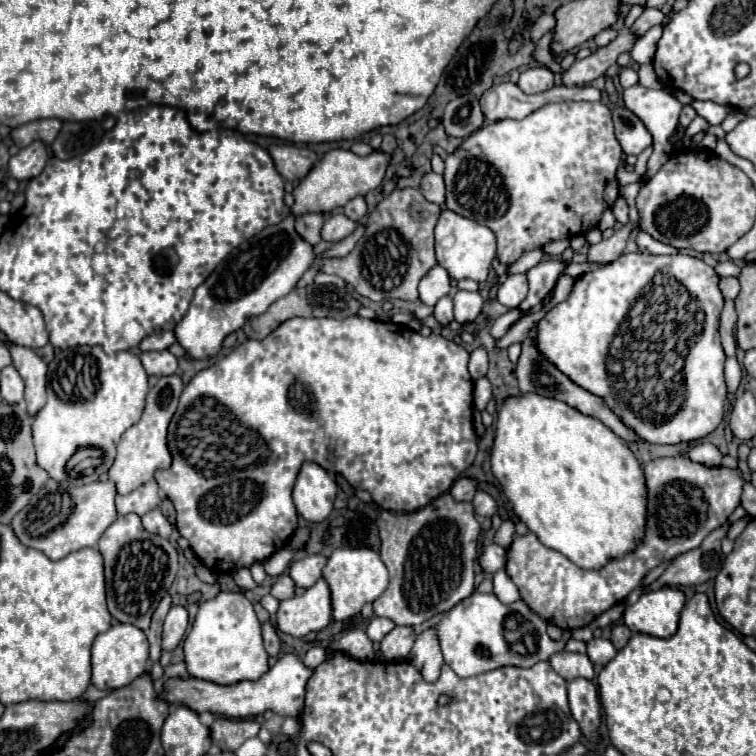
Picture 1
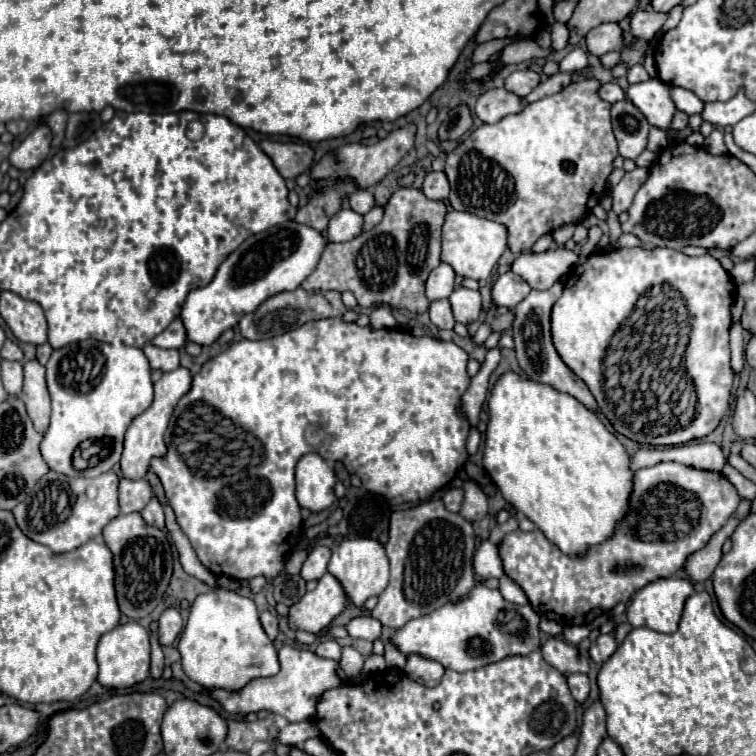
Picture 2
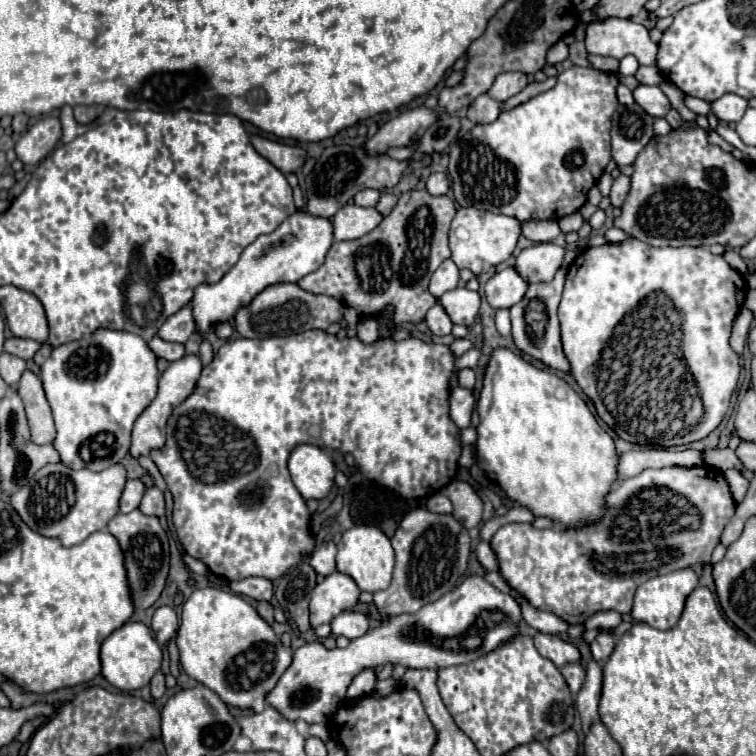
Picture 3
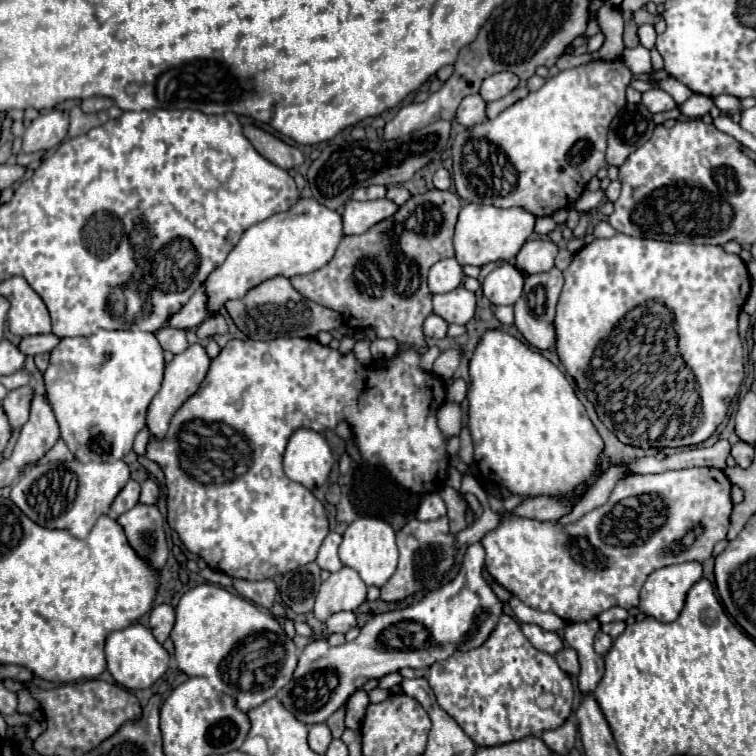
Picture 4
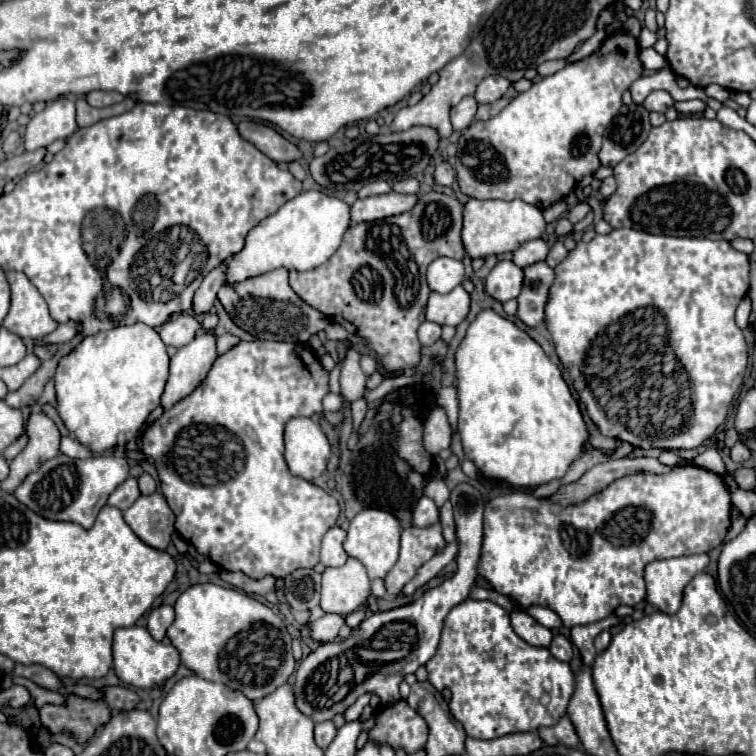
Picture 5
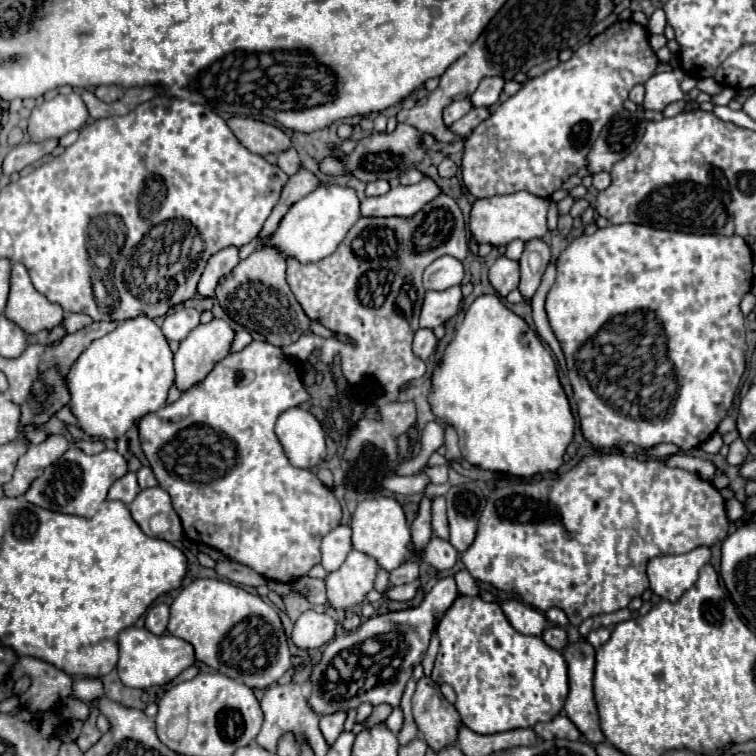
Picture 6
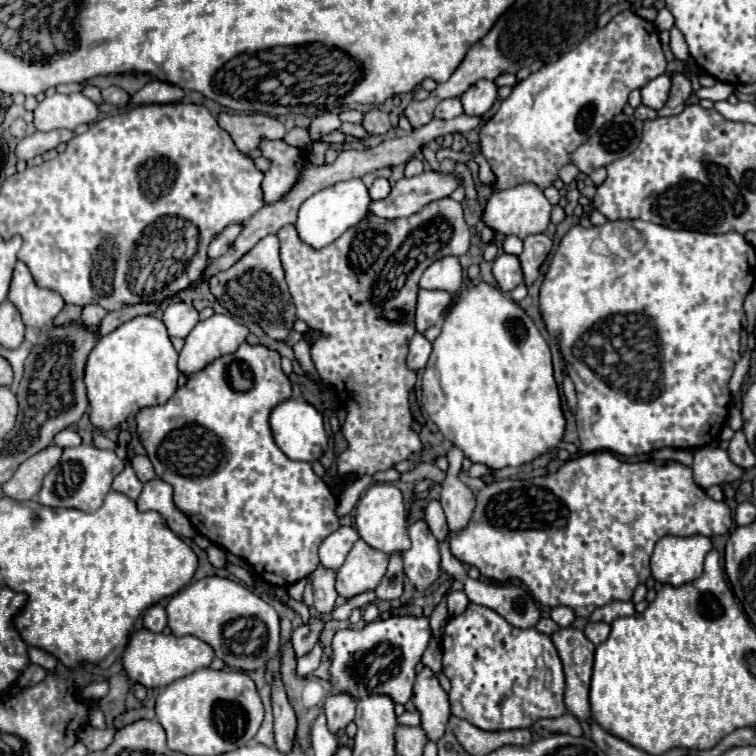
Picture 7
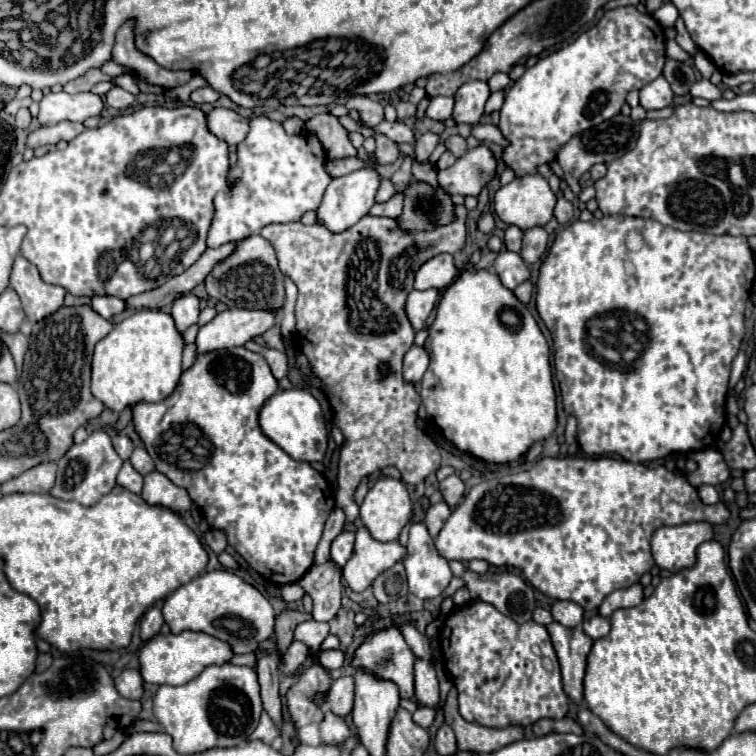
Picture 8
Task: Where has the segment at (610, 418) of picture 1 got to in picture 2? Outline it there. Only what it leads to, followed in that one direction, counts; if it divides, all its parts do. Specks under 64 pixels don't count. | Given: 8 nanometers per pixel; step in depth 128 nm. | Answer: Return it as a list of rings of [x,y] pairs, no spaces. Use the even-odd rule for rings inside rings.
[[[562,276],[552,288],[548,290],[532,290],[518,306],[510,308],[514,312],[514,322],[512,322],[512,338],[514,338],[514,350],[516,350],[516,360],[522,368],[522,372],[538,382],[550,384],[560,392],[566,392],[570,396],[574,396],[576,400],[580,400],[586,408],[590,410],[598,410],[598,404],[594,400],[594,396],[590,394],[590,390],[586,388],[586,384],[560,360],[554,344],[552,344],[552,334],[550,334],[550,312],[554,302],[562,296],[562,288],[564,288],[564,280],[566,276]]]

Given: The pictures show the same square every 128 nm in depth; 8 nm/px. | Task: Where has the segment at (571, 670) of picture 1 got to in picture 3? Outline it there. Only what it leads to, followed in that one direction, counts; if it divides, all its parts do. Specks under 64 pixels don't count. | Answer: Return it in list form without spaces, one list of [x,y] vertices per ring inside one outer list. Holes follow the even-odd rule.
[[[538,632],[534,636],[534,646],[542,656],[550,658],[558,668],[562,668],[566,662],[580,662],[582,660],[578,648],[572,642],[566,642],[554,634]]]

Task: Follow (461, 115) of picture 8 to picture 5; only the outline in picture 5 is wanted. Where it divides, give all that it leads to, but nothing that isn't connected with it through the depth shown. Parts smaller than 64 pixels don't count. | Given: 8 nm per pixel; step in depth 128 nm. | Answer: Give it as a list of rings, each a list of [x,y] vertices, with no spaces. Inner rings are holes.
[[[488,76],[478,84],[478,90],[474,94],[478,104],[488,104],[488,102],[496,102],[498,98],[504,96],[504,92],[510,88],[510,82],[502,76]]]

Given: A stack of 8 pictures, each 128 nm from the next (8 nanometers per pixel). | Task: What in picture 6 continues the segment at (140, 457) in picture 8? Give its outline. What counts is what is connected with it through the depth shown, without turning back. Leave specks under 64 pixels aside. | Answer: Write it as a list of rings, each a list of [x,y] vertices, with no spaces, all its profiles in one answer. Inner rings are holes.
[[[142,466],[136,474],[138,474],[138,484],[140,484],[140,488],[150,488],[150,486],[156,486],[156,484],[158,484],[156,478],[154,478],[154,474],[152,474],[152,470],[150,470],[148,466]]]

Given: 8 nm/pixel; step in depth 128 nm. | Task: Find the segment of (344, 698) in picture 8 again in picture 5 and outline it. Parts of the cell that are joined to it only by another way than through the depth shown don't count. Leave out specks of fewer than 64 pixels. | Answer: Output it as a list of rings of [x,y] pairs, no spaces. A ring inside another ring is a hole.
[[[326,720],[326,722],[316,724],[316,730],[314,730],[316,744],[318,744],[322,750],[326,750],[326,748],[330,746],[330,742],[334,740],[336,732],[338,732],[338,728],[334,726],[334,722],[332,722],[332,720]]]

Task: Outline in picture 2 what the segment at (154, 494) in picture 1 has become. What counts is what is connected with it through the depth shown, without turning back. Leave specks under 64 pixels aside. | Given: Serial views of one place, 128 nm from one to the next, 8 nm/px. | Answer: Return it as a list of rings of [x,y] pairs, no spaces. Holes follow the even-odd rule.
[[[120,478],[120,510],[124,514],[140,512],[152,498],[152,488],[146,480]]]

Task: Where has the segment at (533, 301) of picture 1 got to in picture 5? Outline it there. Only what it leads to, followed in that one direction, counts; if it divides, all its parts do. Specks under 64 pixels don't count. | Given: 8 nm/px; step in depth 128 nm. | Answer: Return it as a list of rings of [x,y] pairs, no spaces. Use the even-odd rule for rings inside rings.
[[[536,238],[520,244],[512,252],[512,262],[520,268],[526,268],[538,260],[546,260],[546,256],[548,256],[548,244],[542,238]]]

